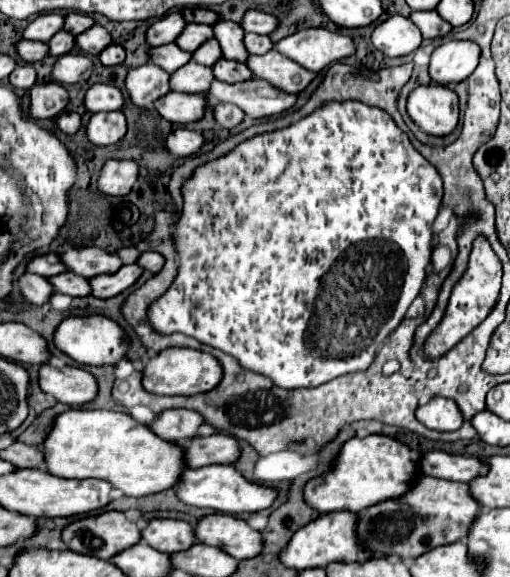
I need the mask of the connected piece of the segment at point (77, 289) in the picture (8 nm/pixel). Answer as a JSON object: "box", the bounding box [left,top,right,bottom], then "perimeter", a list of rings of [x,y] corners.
{"box":[50,271,90,297],"perimeter":[[[62,271],[62,275],[56,275],[54,279],[50,279],[50,283],[54,283],[54,291],[58,291],[58,293],[66,293],[72,297],[90,295],[88,281],[72,271]]]}

